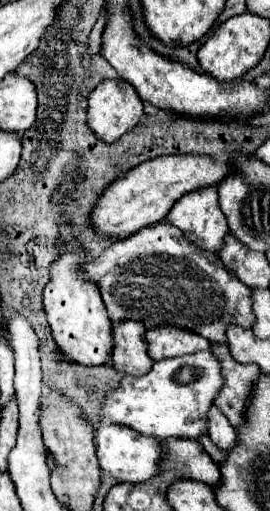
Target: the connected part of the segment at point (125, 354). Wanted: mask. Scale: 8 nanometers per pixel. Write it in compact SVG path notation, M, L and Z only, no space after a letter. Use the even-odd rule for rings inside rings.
M138 321L118 323L114 327L114 351L112 365L124 375L146 375L154 361L150 361L144 339L144 325Z

